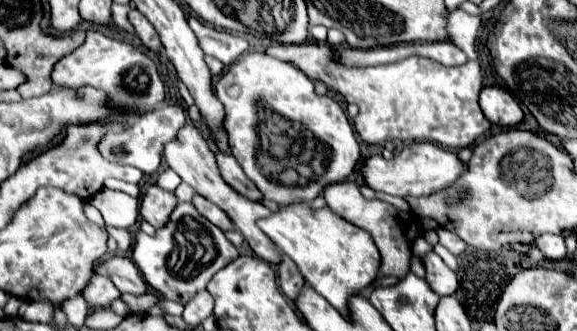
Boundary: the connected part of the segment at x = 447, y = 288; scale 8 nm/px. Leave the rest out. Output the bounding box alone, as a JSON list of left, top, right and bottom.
[424,253,458,297]

